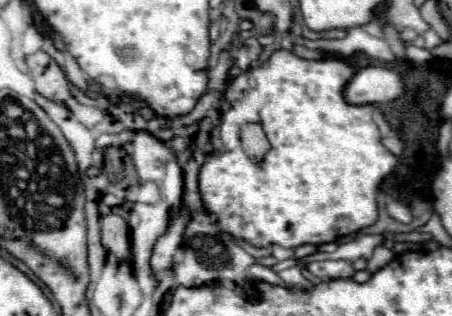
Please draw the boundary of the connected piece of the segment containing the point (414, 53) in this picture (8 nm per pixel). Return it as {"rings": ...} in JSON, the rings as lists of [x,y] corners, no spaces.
{"rings":[[[408,45],[408,47],[406,47],[406,57],[408,57],[410,61],[414,61],[414,63],[428,63],[428,61],[432,59],[430,51],[420,49],[420,47],[414,47],[414,45]]]}

